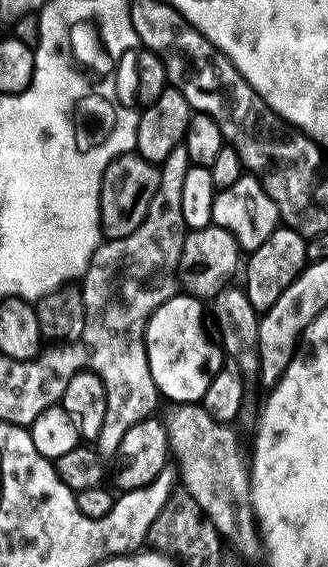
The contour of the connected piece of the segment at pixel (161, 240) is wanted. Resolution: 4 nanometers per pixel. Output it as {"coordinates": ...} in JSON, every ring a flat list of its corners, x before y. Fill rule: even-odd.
{"coordinates":[[184,144,176,146,171,156,167,156,167,160,159,163,161,171,159,192,155,192,155,200,151,200,151,208,147,212,145,222,139,224,139,228,135,228,131,236,102,241,93,254,93,259,90,260,79,286,85,305,85,327,81,329,80,337,85,338,86,348,93,353,91,366,103,380,107,400,107,416,103,416,103,428,99,428,99,436,95,440,95,449,105,460,112,459,116,455,117,446,123,444,123,436,127,436,127,432,131,432,135,424,154,417,153,405,159,402,155,393,157,385,155,380,151,380,149,357,145,351,145,329,155,308,162,306,179,290,181,249,187,233,183,220,183,179,187,177,190,165],[115,418,121,421,118,426,113,423]]}

